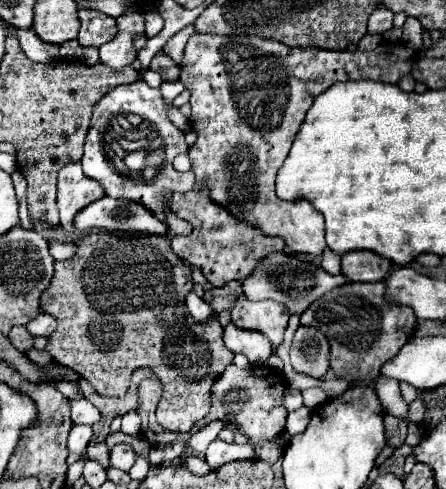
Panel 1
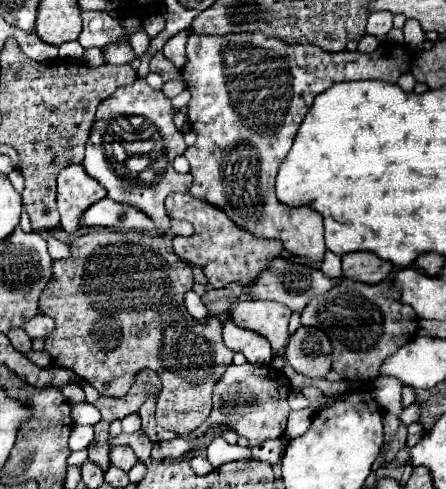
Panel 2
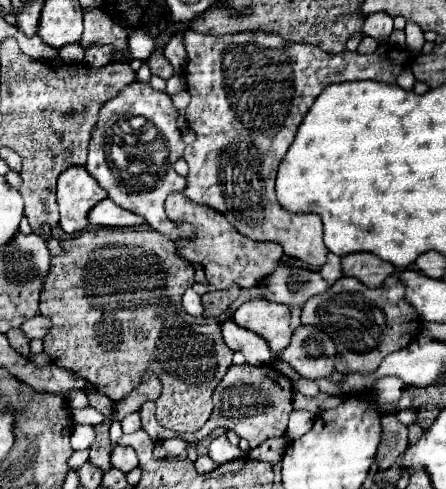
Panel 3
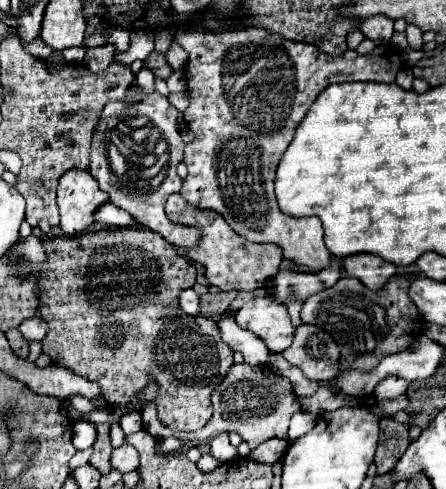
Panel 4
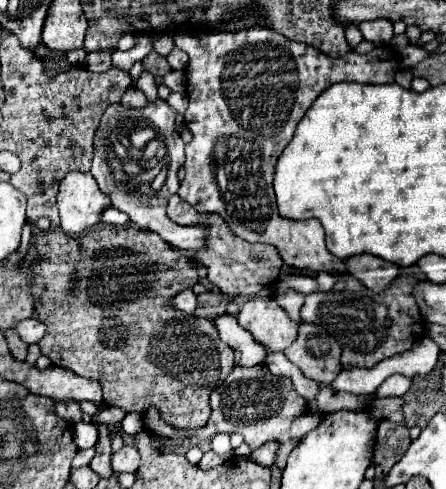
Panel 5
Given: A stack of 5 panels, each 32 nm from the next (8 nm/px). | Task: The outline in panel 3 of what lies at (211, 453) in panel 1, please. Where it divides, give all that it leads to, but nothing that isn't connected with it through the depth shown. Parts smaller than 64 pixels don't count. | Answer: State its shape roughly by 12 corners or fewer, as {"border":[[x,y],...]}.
{"border":[[226,434],[214,438],[208,456],[216,464],[244,458],[246,454],[232,446]]}

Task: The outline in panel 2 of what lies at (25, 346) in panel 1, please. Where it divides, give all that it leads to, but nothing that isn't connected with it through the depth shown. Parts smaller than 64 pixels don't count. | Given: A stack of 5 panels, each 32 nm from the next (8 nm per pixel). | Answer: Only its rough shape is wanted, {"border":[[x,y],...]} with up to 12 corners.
{"border":[[22,328],[8,332],[10,344],[20,352],[32,350],[32,340]]}

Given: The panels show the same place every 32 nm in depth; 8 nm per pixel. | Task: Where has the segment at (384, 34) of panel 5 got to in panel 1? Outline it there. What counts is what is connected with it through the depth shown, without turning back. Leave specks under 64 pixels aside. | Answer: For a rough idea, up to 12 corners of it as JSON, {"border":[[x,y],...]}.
{"border":[[376,8],[368,18],[370,34],[392,28],[392,12]]}

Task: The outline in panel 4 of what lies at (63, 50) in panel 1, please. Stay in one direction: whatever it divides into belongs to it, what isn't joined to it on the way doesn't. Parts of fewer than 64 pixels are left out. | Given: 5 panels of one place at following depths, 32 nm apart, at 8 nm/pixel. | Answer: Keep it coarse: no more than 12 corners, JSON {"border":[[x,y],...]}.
{"border":[[68,48],[64,50],[66,62],[82,64],[86,48]]}

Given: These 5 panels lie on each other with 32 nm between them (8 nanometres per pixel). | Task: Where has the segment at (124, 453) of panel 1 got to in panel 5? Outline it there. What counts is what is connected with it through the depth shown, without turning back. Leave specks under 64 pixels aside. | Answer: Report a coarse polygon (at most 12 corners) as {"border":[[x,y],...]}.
{"border":[[134,446],[112,454],[112,470],[136,472],[140,454]]}

